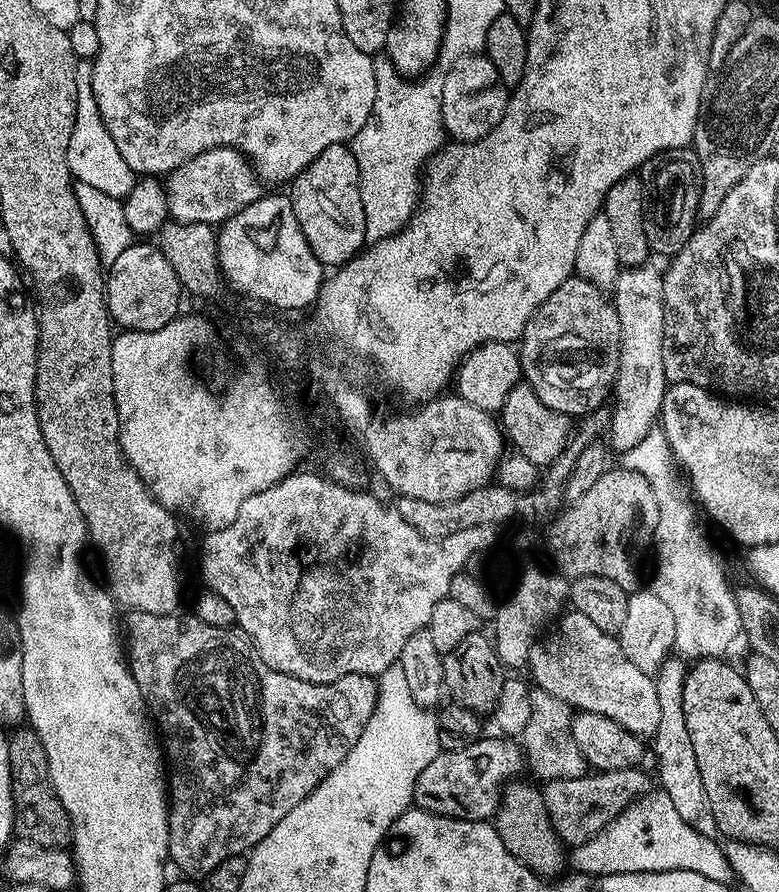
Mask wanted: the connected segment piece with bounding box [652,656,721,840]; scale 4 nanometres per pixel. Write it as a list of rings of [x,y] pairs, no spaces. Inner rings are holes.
[[[670,656],[654,677],[659,706],[658,730],[652,735],[658,766],[656,776],[661,789],[670,798],[674,810],[681,815],[682,820],[702,834],[703,837],[716,840],[721,837],[720,831],[710,807],[706,788],[702,786],[698,760],[695,757],[694,746],[691,745],[690,732],[686,727],[685,711],[682,709],[687,669],[687,663],[681,657]]]

